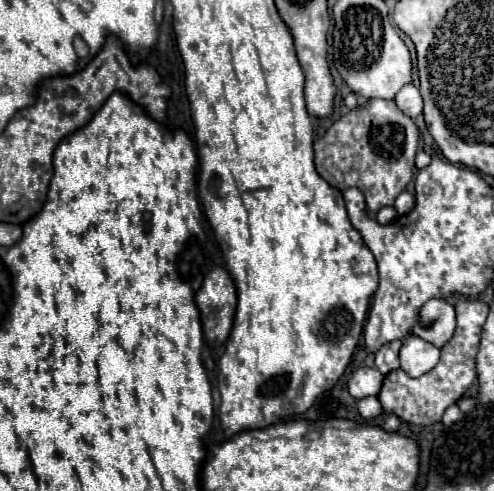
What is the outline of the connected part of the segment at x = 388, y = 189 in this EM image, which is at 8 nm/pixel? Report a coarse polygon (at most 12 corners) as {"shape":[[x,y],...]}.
{"shape":[[368,100],[314,142],[318,174],[366,212],[412,180],[418,128]]}

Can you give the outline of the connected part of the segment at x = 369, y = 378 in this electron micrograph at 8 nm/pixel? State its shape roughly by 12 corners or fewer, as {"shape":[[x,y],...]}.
{"shape":[[358,368],[348,392],[358,400],[378,396],[384,376],[376,368]]}

